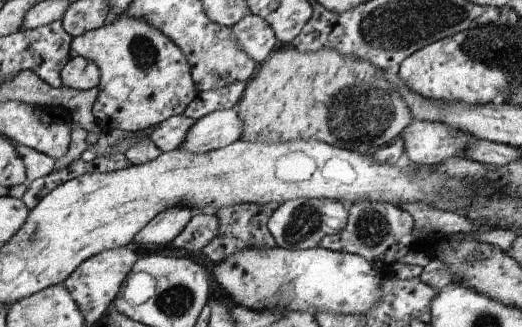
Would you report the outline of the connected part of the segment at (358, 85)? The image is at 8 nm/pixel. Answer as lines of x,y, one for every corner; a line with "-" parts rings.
278,45
248,83
237,110
246,123
242,141
313,139
367,156
400,137
412,121
410,105
384,77
383,68
344,57
329,45
315,52

